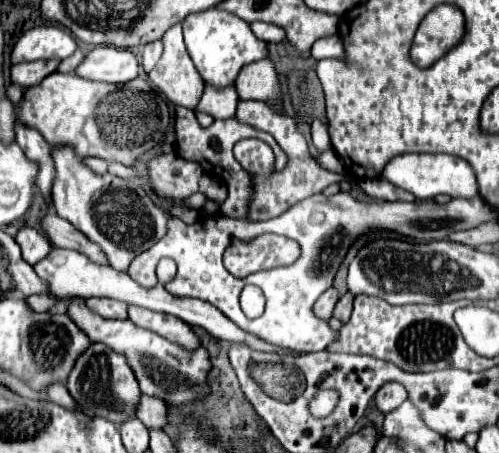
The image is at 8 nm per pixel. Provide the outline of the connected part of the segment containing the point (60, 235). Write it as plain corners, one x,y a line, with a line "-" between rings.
54,212
46,214
40,220
40,228
46,232
46,236
52,240
54,246
78,250
78,252
86,254
88,258
92,258
96,264
104,264
104,254
100,254
100,248
96,244
88,242
88,238
84,238
84,234
80,234
68,220
56,216

